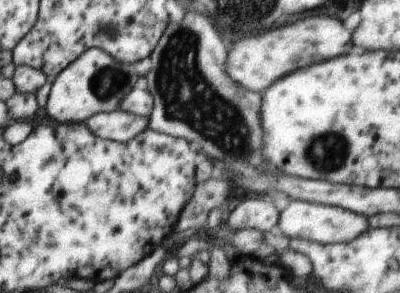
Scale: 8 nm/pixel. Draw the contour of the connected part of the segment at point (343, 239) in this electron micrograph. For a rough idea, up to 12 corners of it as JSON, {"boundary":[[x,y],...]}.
{"boundary":[[294,200],[275,233],[321,244],[350,243],[367,216]]}

